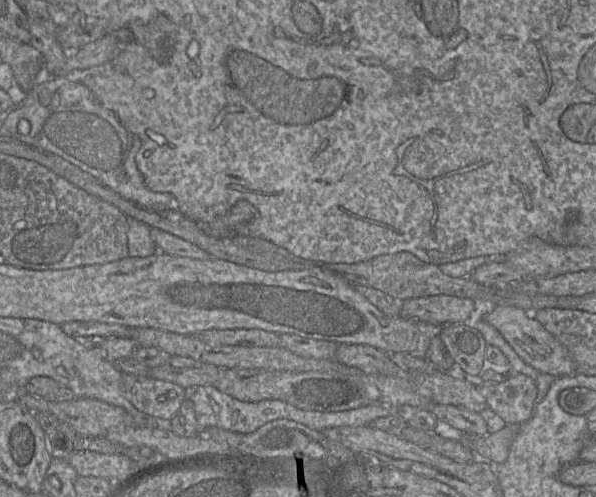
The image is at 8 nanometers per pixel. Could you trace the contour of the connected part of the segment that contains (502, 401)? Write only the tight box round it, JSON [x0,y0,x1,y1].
[477,373,537,425]

